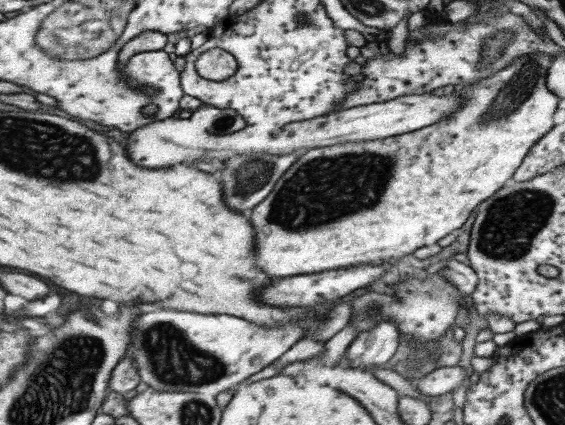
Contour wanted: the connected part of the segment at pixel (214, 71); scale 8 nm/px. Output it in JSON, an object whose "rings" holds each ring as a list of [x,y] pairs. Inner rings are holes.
{"rings":[[[210,49],[199,55],[195,61],[195,71],[206,80],[220,82],[234,74],[237,62],[224,50]]]}

